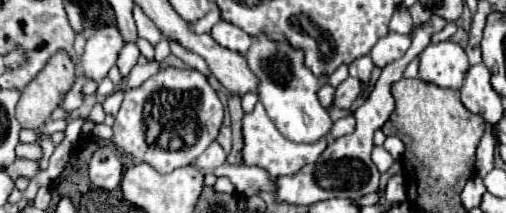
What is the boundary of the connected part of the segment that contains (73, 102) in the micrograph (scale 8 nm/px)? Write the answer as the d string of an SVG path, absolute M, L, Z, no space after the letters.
M78 77L76 79L76 83L74 83L74 87L66 93L66 97L64 97L64 103L62 103L62 107L64 109L68 109L68 111L74 111L74 109L78 109L80 105L82 105L82 101L84 101L84 95L82 95L82 87L84 87L84 83L88 81L88 77Z

